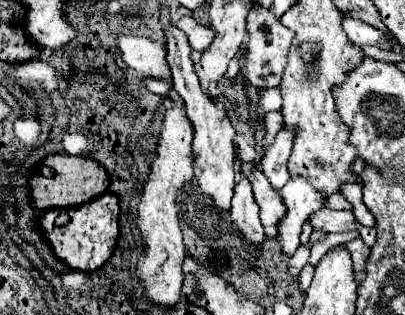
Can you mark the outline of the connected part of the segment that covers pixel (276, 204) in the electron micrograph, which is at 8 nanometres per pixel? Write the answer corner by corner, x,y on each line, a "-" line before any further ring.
242,161
240,167
244,177
252,183
252,193
254,193
254,201
260,207
262,225
266,229
274,229
276,223
280,223
280,219
284,217
284,203
280,203
280,193
268,187
268,179
264,179
264,173
258,171
254,165

